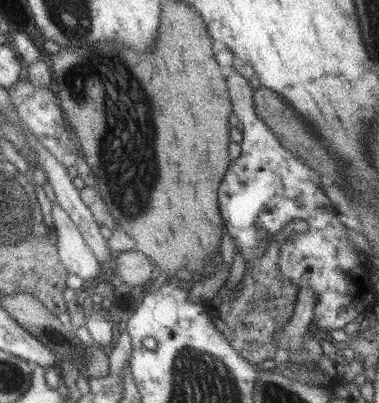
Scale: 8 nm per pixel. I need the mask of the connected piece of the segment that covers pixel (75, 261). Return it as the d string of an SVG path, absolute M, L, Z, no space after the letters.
M52 204L52 218L62 264L70 274L80 276L86 282L93 280L100 272L101 262L83 239L82 233L60 204Z

